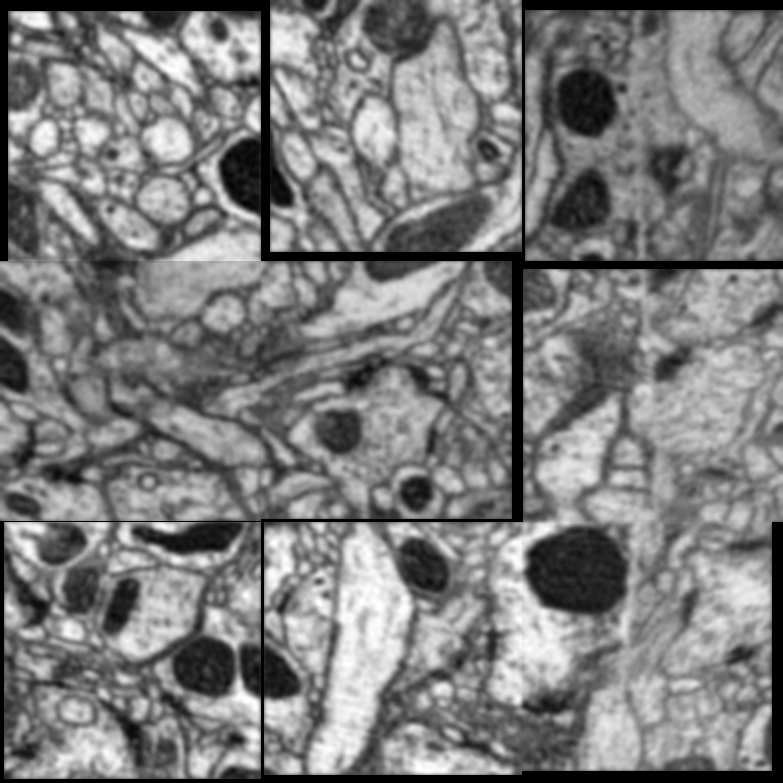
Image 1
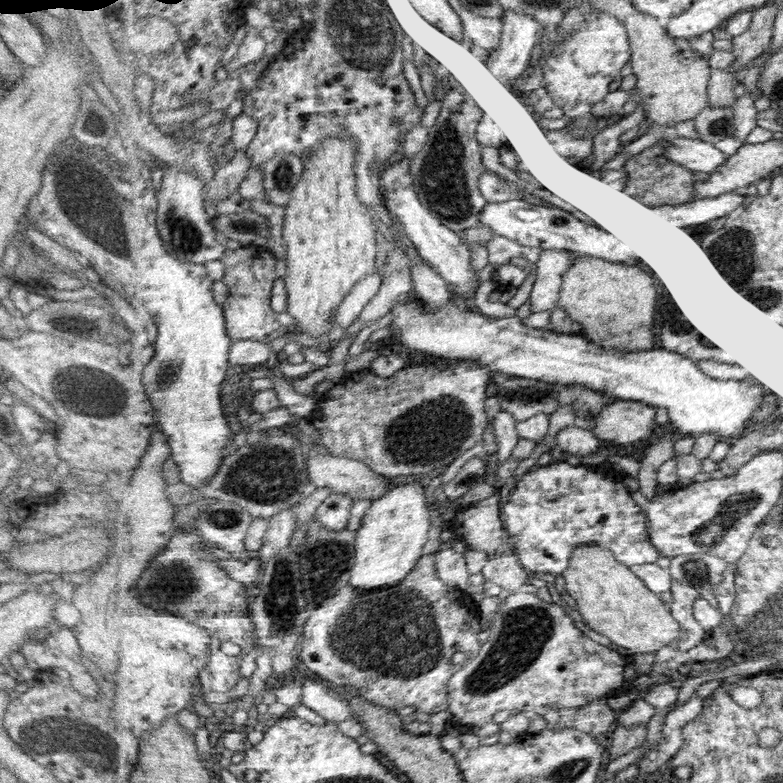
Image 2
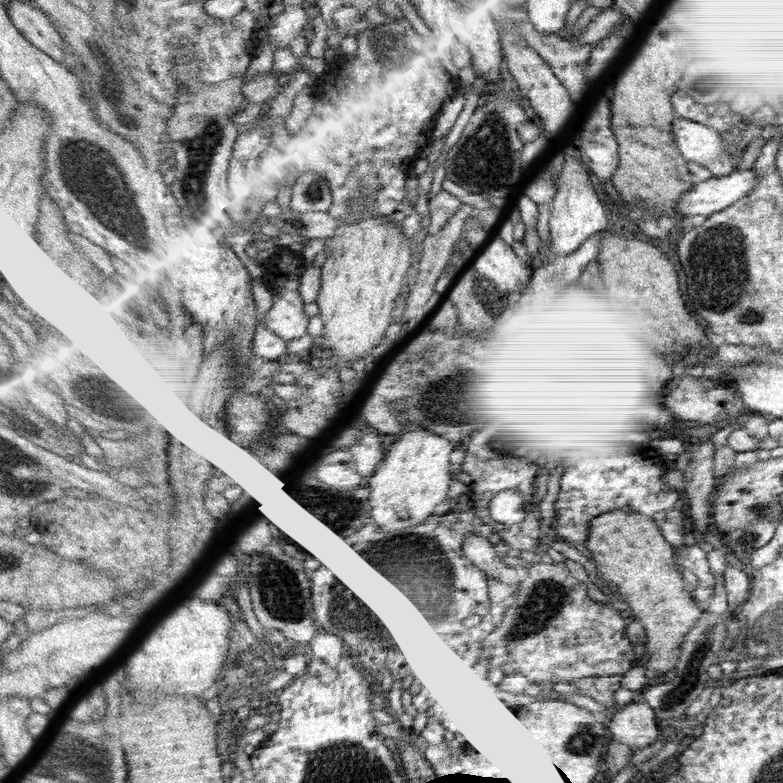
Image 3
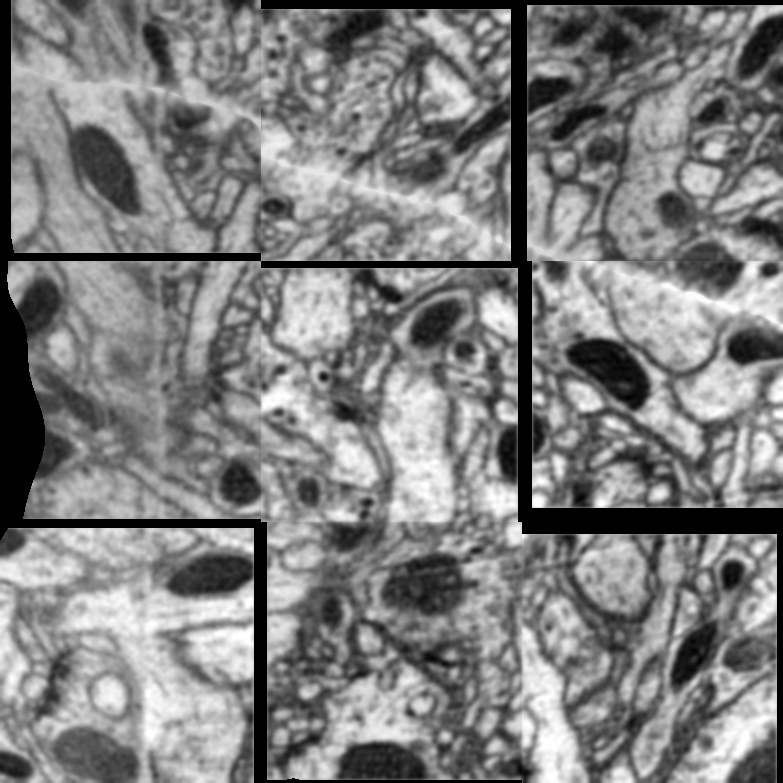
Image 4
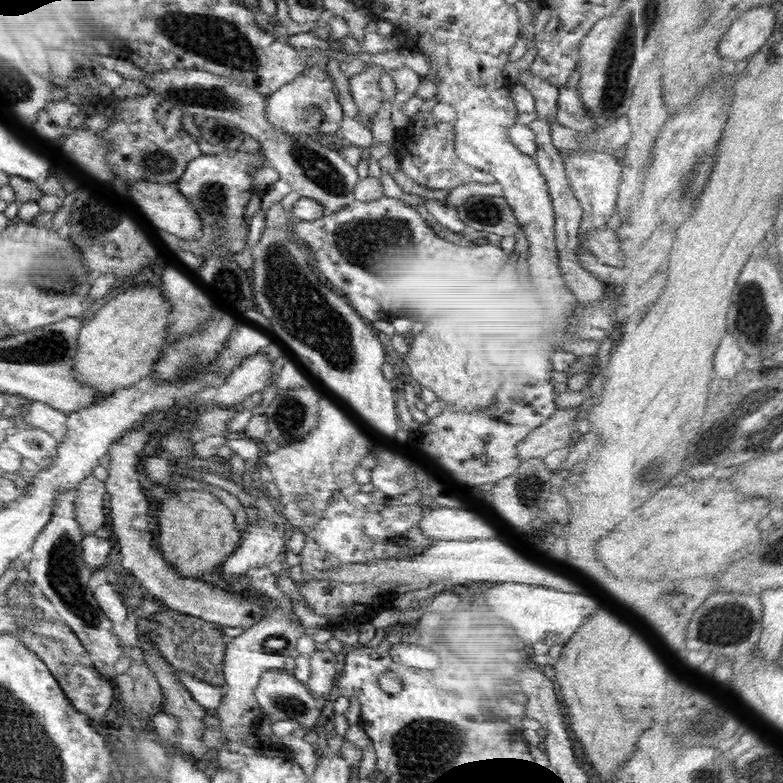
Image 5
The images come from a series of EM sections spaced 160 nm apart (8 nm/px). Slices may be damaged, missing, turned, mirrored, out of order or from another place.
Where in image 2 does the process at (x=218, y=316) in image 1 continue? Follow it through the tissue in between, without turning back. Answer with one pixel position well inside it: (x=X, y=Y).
(x=554, y=265)

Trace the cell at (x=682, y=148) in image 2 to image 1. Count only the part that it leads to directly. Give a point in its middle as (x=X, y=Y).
(x=164, y=141)

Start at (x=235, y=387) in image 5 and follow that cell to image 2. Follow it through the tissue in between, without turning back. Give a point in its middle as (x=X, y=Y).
(x=573, y=439)

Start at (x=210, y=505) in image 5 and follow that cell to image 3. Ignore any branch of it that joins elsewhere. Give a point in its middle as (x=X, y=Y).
(x=631, y=552)

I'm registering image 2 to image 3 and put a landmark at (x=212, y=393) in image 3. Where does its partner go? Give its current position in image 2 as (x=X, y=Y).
(x=168, y=398)

